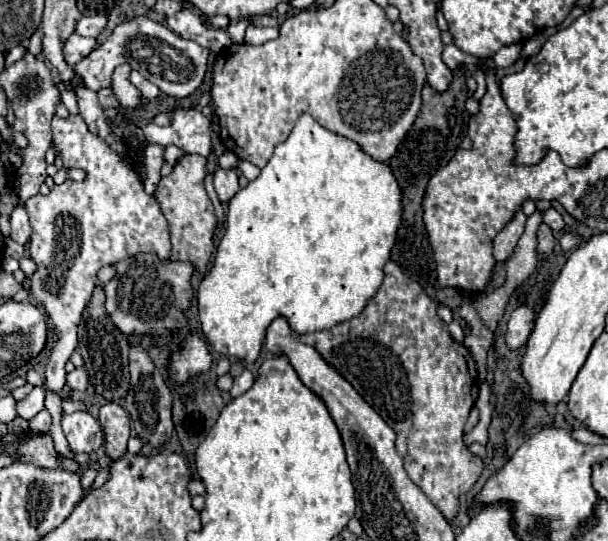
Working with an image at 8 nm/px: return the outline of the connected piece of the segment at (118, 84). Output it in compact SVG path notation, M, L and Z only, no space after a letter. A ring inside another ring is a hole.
M127 64L117 66L115 72L113 72L113 86L111 88L113 88L113 92L115 92L115 96L117 96L121 106L137 108L137 106L141 106L139 90L127 80L129 72L131 72L131 66L127 66Z

